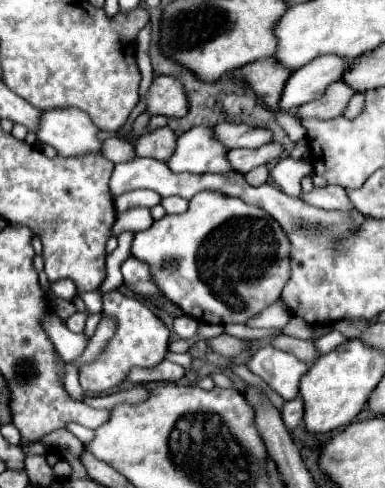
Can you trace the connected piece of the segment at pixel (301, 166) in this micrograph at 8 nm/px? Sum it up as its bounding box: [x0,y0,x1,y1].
[270,157,312,197]

